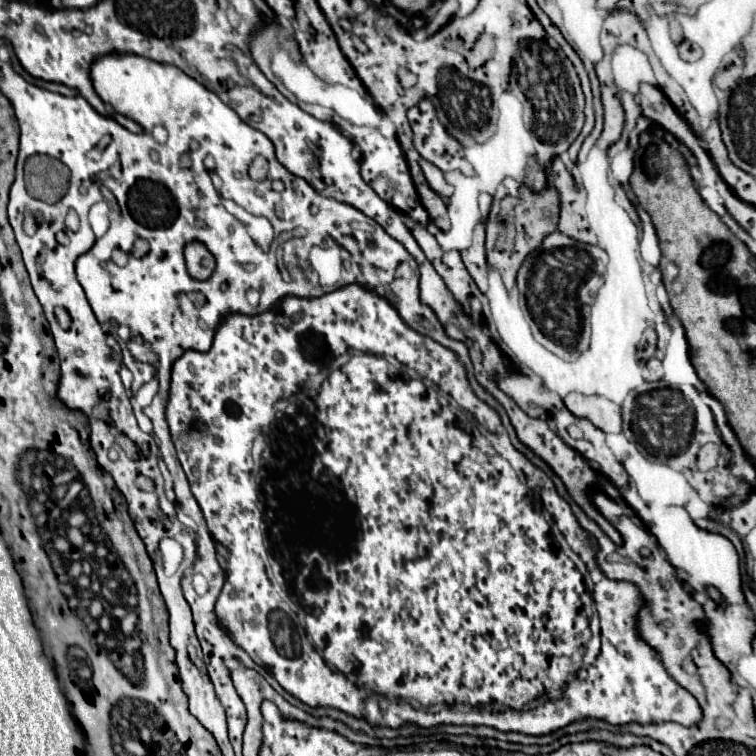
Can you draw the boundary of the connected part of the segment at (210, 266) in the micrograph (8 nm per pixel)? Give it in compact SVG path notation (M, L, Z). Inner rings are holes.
M191 241L185 247L185 261L187 261L187 271L193 279L209 279L213 269L215 269L215 257L209 253L209 249L199 243L199 241Z

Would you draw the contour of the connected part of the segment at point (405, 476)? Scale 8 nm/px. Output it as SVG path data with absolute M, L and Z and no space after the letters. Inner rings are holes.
M351 283L351 285L345 285L345 287L339 287L339 289L335 289L333 293L327 293L327 295L323 295L323 297L309 297L309 299L305 299L305 297L295 297L295 295L287 295L285 299L281 299L279 301L279 305L275 305L273 309L269 309L269 311L265 311L265 313L259 313L259 315L241 315L241 313L229 313L223 321L221 321L221 325L217 327L217 331L215 331L215 339L213 339L213 345L211 345L211 349L209 351L205 351L205 353L199 353L199 351L193 351L193 349L189 349L189 351L185 351L175 363L173 363L173 375L171 375L171 389L169 389L169 403L167 403L167 423L169 423L169 429L171 429L171 437L173 437L173 443L175 443L175 449L177 449L177 455L179 455L179 461L181 461L181 465L183 465L183 471L185 471L185 475L187 476L187 479L189 479L189 485L191 485L191 491L193 491L193 495L195 495L195 499L197 499L197 503L199 503L199 507L201 508L201 511L203 511L203 515L205 515L205 521L207 521L207 529L209 529L209 533L211 533L211 537L213 537L213 541L215 541L215 547L217 547L217 561L219 561L219 565L221 565L221 569L225 571L225 585L223 585L223 591L221 591L221 595L219 595L219 599L217 599L217 605L215 605L215 613L217 613L217 619L219 619L219 625L221 625L221 629L225 631L225 633L229 633L229 637L231 637L231 641L235 643L235 645L238 645L241 647L241 649L245 649L245 651L249 654L249 657L257 663L257 665L261 665L261 667L265 667L275 679L277 679L277 683L287 691L287 693L291 693L293 697L297 697L299 701L303 701L305 705L309 705L309 707L333 707L333 709L339 709L339 711L343 711L343 713L347 713L347 715L353 715L353 717L357 717L357 719L365 719L369 725L377 725L377 727L393 727L393 729L397 729L397 727L401 727L401 725L405 725L405 723L413 723L413 725L417 725L417 727L435 727L435 725L487 725L487 727L493 727L493 729L499 729L499 731L503 731L503 733L507 733L507 731L515 731L515 733L523 733L523 735L549 735L549 733L553 733L553 731L557 731L557 729L561 729L561 727L565 727L565 725L569 725L569 723L575 723L575 721L583 721L583 719L587 719L587 717L593 717L593 719L603 719L603 721L607 721L607 723L611 723L611 725L627 725L627 723L641 723L641 725L649 725L649 723L665 723L665 721L673 721L673 723L679 723L679 725L685 725L685 727L695 727L695 725L699 725L699 721L703 719L703 709L701 709L701 705L699 705L699 701L685 689L685 687L681 687L661 665L659 665L659 658L656 653L656 651L651 647L651 645L648 645L641 639L641 635L639 635L639 631L637 631L637 613L639 613L639 609L643 607L643 597L641 597L641 593L639 593L639 587L635 587L635 583L627 583L627 581L615 581L615 579L607 579L607 575L603 575L603 571L599 569L599 565L597 565L597 541L595 541L595 537L589 533L589 531L585 531L581 525L579 525L579 521L577 521L577 517L573 515L573 511L571 511L571 507L569 507L569 503L557 493L557 489L555 489L555 485L553 485L553 481L539 469L539 467L535 467L525 455L521 455L519 451L515 449L515 447L512 445L510 441L509 435L507 435L507 431L505 431L505 427L503 427L503 423L501 423L501 419L499 419L499 415L497 415L497 411L495 409L491 409L485 401L481 401L475 393L473 393L473 389L471 389L471 385L469 385L469 379L467 379L467 371L465 371L465 365L459 361L459 357L455 355L455 351L451 351L451 349L447 349L447 347L443 347L443 345L439 345L439 343L435 343L433 339L429 337L425 337L425 335L419 335L415 329L409 329L407 327L407 323L403 323L403 319L401 319L401 315L395 311L395 307L391 307L391 303L387 301L387 299L383 299L383 297L379 297L375 291L371 291L371 289L367 289L367 287L363 287L363 285L359 285L359 283ZM349 349L357 349L357 351L371 351L371 355L367 355L367 353L359 353L359 355L353 355L343 367L339 367L339 369L335 369L335 371L331 371L323 381L321 381L321 385L319 387L301 387L301 383L309 377L309 375L317 375L317 373L321 373L323 369L325 369L325 373L327 373L327 367L331 367L331 361L335 359L335 357L339 357L341 353L345 353L345 351L349 351ZM379 355L395 355L401 363L405 363L407 367L411 367L411 369L415 369L415 371L419 371L421 375L425 375L427 379L431 379L435 385L425 385L421 379L403 379L403 375L401 375L401 369L397 369L395 365L391 365L385 357L379 357ZM279 399L287 399L287 409L285 411L277 411L275 413L275 403L279 401ZM463 409L467 411L467 413L471 413L481 425L485 425L488 430L485 430L484 434L477 433L476 430L471 427L471 429L461 429L461 425L459 425L459 413L461 415L465 415L463 413ZM265 447L271 447L271 461L265 465L263 463L262 467L262 460L261 455L264 451ZM501 455L513 455L513 457L516 457L516 463L524 463L525 467L525 477L527 477L527 485L533 489L529 489L527 487L526 483L522 483L519 481L519 477L517 477L517 472L511 465L509 465L509 461L507 459L503 459ZM534 491L537 491L539 493L539 497L541 497L541 501L543 501L543 507L545 507L545 511L549 511L551 515L553 515L553 521L555 521L555 525L561 529L561 533L565 535L565 539L569 541L569 545L571 545L571 549L587 563L587 569L589 569L589 573L591 573L591 579L593 579L593 583L595 583L595 591L593 591L593 597L591 597L591 593L587 591L585 587L585 583L583 583L583 575L577 571L577 567L575 567L575 563L561 551L561 549L553 549L553 547L557 547L555 545L555 541L553 541L553 537L551 537L551 525L547 523L547 519L537 519L537 509L535 509L535 505L533 505L533 494ZM301 531L313 531L313 547L311 547L311 543L307 543L307 539L303 539L301 537ZM303 551L307 551L307 555L315 555L315 563L325 563L325 601L323 601L323 605L321 605L321 609L325 609L325 611L321 611L321 615L325 615L325 621L319 625L319 627L315 627L315 629L311 629L311 627L305 627L305 631L311 635L311 639L313 639L313 643L323 643L323 645L317 645L317 647L321 647L321 651L317 653L313 647L311 647L311 643L307 641L307 635L305 635L305 631L303 631L303 627L299 627L297 625L297 621L295 621L295 615L293 613L287 613L289 611L289 607L279 607L279 603L273 603L273 599L275 599L275 595L279 595L277 591L287 591L287 585L280 584L274 580L272 580L269 573L274 571L273 569L276 565L273 563L277 561L279 565L281 565L281 575L283 575L283 579L299 579L299 575L303 575L303 559L299 559L299 555L303 555ZM593 605L597 607L597 611L599 611L599 615L603 615L603 623L601 623L601 633L603 633L603 639L601 639L601 655L597 657L597 661L595 661L595 665L593 667L589 667L587 669L587 679L585 681L575 681L575 677L577 677L577 673L579 673L579 669L583 667L583 653L585 653L585 645L589 643L589 639L591 639L591 629L589 629L589 609L585 608L593 608ZM353 674L355 677L355 683L353 681L349 681L347 679L347 675ZM549 691L557 691L557 693L561 693L563 691L563 695L561 695L561 699L557 699L557 701L551 701L551 699L547 699L547 703L545 705L539 705L539 707L535 707L535 709L525 709L529 703L533 703L533 701L537 701L537 699L541 699L543 695L547 695ZM409 701L417 701L419 705L423 705L423 707L433 707L433 705L445 705L439 713L425 713L425 711L415 711L415 707L409 703ZM457 705L467 705L467 707L471 707L471 711L467 711L467 713L463 713L461 709L457 709Z

